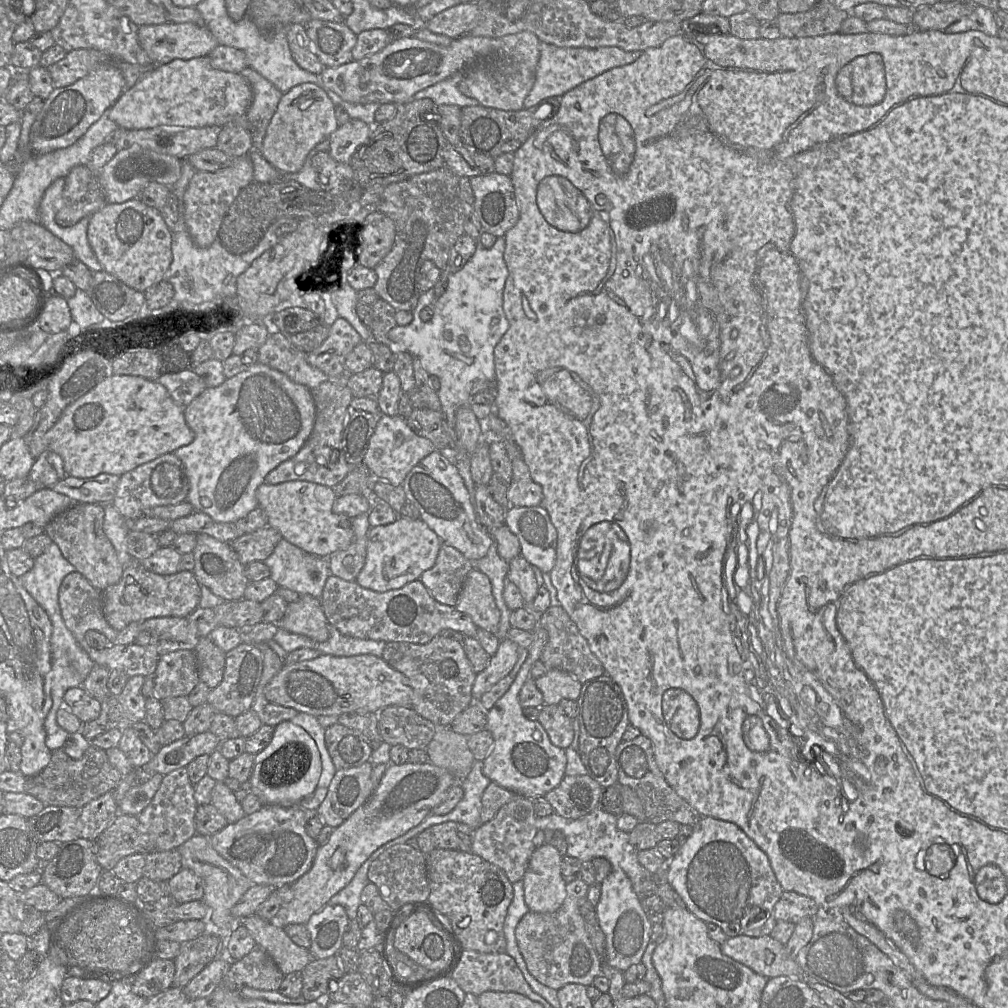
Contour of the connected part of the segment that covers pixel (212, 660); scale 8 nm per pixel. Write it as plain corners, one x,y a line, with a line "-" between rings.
201,637
194,648
197,657
200,681
210,689
222,680
225,667
225,653
208,637

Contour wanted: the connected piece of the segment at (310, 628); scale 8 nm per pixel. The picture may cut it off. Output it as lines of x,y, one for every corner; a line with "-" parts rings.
309,594
301,595
298,601
288,604
277,626
318,642
329,638
329,623
321,601

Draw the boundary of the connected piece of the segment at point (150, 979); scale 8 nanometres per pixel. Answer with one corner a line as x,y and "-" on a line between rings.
155,959
131,981
132,992
149,999
173,986
174,960

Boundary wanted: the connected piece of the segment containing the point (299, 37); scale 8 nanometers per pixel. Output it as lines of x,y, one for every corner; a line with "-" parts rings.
291,24
286,26
286,36
295,62
304,70
320,75
326,66
311,50
311,41
306,33
305,25

